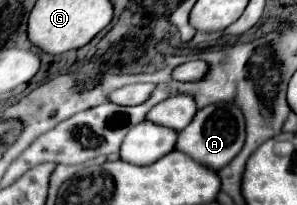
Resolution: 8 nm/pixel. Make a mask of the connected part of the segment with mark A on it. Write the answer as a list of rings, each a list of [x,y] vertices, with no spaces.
[[[211,104],[195,114],[191,124],[179,132],[175,150],[185,152],[197,164],[203,164],[209,170],[219,172],[225,164],[229,164],[241,150],[245,142],[245,122],[241,110],[235,104]]]

